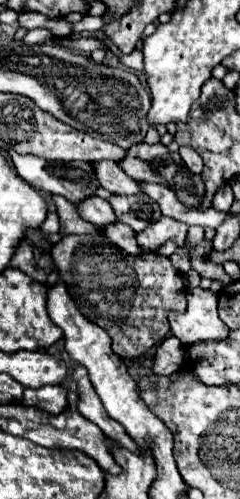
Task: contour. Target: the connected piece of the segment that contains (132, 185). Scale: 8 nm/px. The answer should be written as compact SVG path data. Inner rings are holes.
M112 160L94 162L94 170L100 186L112 194L142 194L142 186L136 180L128 178Z

